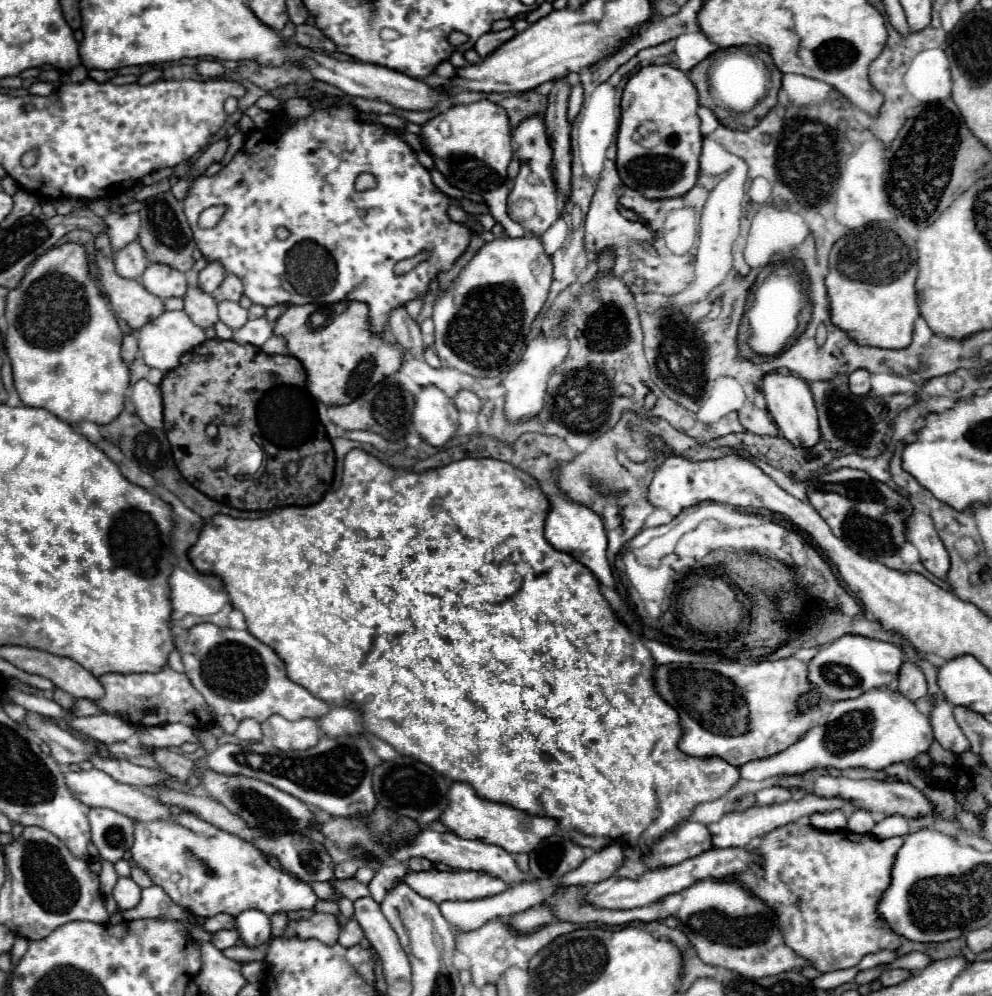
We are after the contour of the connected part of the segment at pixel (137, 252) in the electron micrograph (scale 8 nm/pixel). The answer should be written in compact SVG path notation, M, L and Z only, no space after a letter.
M132 242L116 252L114 264L116 264L116 272L120 272L120 276L140 278L142 272L146 270L146 266L150 264L150 260L148 260L144 248L140 246L140 242Z

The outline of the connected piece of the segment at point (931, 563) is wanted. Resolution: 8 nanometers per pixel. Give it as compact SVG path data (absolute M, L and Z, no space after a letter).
M914 508L912 516L906 520L906 538L908 542L912 542L920 556L922 556L922 564L938 578L946 578L948 568L950 568L950 558L948 552L942 544L942 540L938 538L932 518L924 512L920 512L918 508Z

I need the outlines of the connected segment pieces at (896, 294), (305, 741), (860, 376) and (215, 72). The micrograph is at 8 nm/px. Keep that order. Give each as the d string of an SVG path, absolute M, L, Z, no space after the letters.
M874 222L864 228L850 230L842 236L830 250L830 272L826 276L826 288L830 296L832 322L848 332L858 344L880 346L880 348L906 348L912 342L914 320L918 318L916 302L916 282L918 264L916 264L916 246L914 240L894 222Z
M280 714L270 716L262 722L264 736L272 742L272 746L280 750L304 750L318 744L320 728L312 718L286 720Z
M860 368L850 374L850 392L858 396L870 392L870 372L868 370Z
M202 60L196 68L202 74L202 78L206 78L206 80L220 78L224 74L224 66L218 60Z

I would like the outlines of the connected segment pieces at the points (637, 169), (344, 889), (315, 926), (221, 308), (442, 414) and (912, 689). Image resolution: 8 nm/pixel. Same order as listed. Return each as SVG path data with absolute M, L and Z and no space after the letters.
M670 64L640 68L624 86L622 118L618 132L618 172L626 186L640 190L646 198L674 198L686 194L698 180L698 158L702 152L700 118L696 116L698 92L688 74Z
M348 878L348 880L332 880L334 888L336 888L336 896L346 896L350 900L358 900L362 896L368 896L368 884L358 882L356 878Z
M312 912L308 918L290 920L282 932L284 938L316 938L326 946L334 946L338 942L338 934L338 920L332 914L324 912Z
M232 300L218 302L218 314L220 314L220 320L226 326L230 326L232 330L242 328L246 324L246 320L248 320L248 312L238 302L232 302Z
M428 384L422 386L414 396L412 424L422 440L440 448L454 436L458 428L458 410L450 396Z
M904 662L900 666L900 672L898 672L898 682L900 682L900 692L910 698L910 700L918 700L922 696L926 696L928 692L928 686L926 686L926 680L924 680L924 674L920 672L920 668L912 662Z

